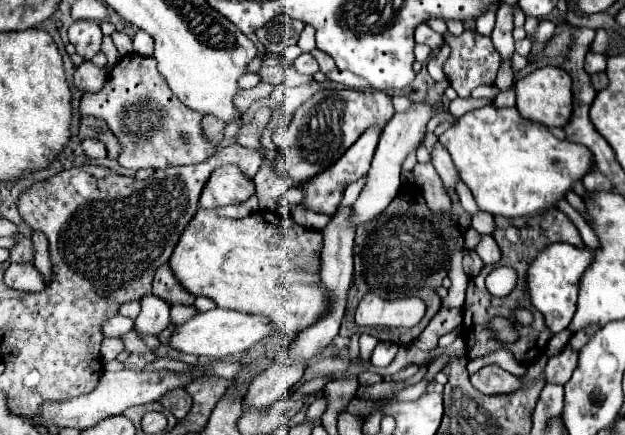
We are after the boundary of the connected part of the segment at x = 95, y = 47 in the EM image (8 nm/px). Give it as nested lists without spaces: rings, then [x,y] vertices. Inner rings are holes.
[[[76,20],[68,28],[68,38],[74,44],[76,52],[84,56],[84,60],[90,60],[100,50],[102,32],[100,32],[100,26],[92,20]]]

